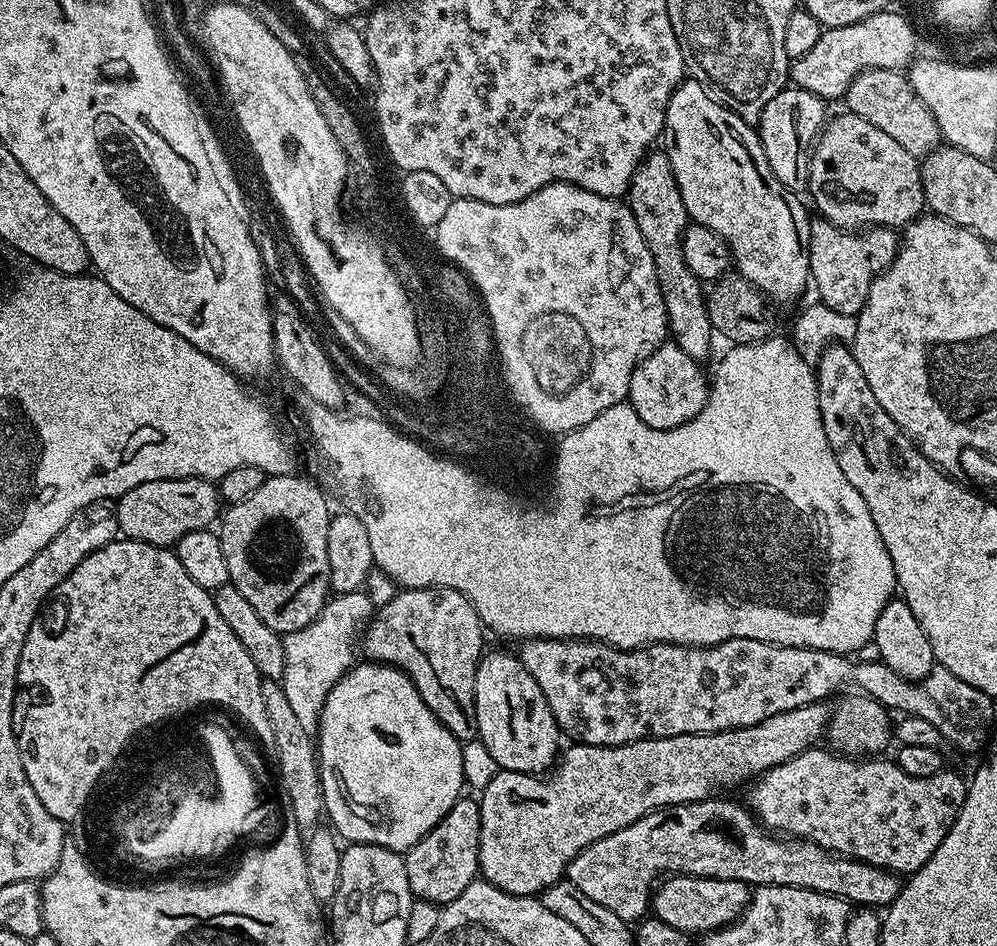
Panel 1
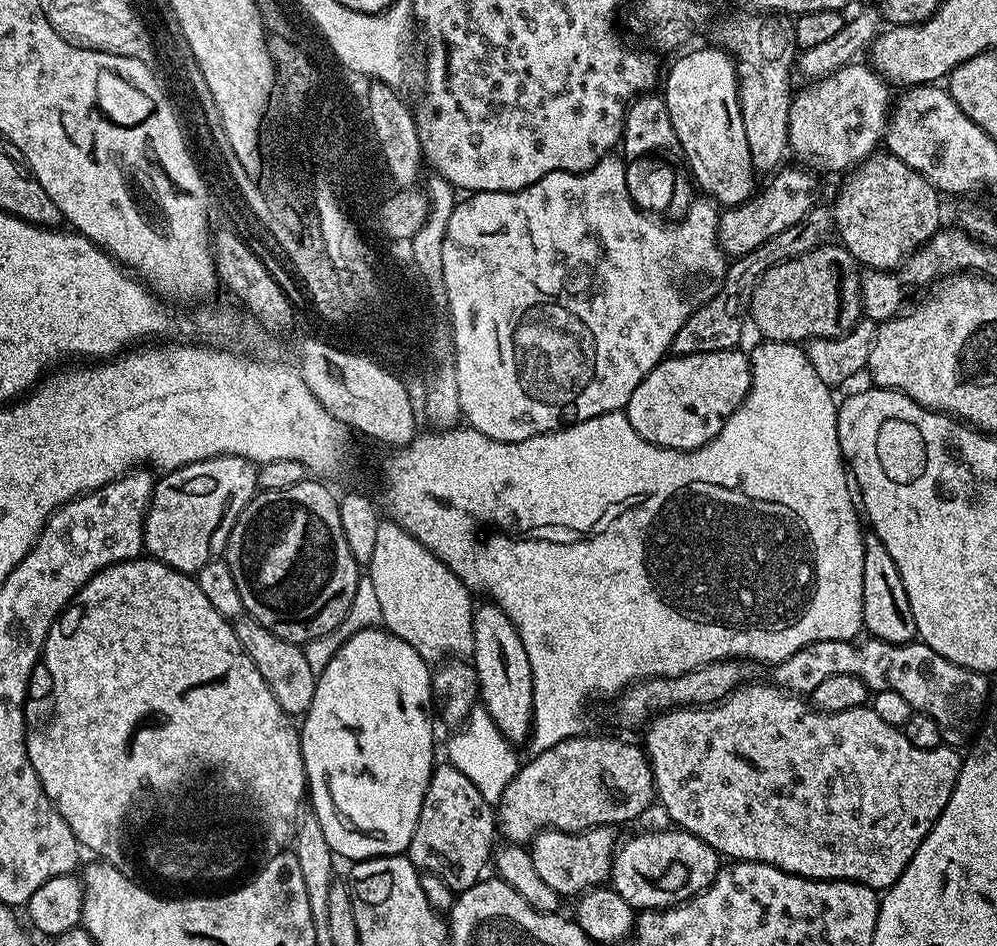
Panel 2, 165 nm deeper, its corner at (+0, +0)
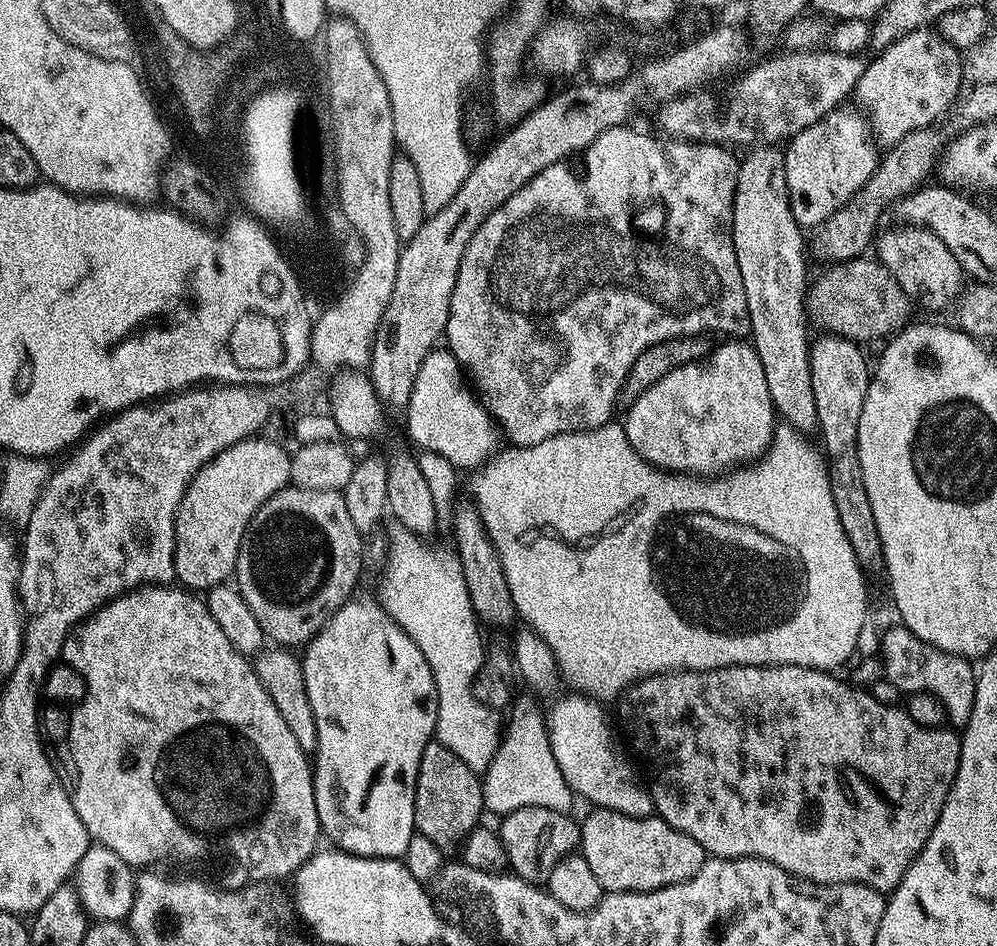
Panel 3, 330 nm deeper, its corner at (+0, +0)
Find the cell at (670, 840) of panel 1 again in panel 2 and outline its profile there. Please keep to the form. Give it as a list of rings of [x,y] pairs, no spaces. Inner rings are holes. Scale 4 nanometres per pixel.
[[[612,826],[588,828],[584,832],[560,832],[556,828],[540,832],[530,842],[534,870],[538,870],[542,882],[560,898],[576,898],[591,888],[607,885],[612,874],[612,858],[618,847],[616,832]]]

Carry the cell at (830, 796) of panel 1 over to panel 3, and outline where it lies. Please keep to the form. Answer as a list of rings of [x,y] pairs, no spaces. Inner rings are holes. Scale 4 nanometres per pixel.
[[[774,664],[763,668],[762,666],[730,666],[729,668],[715,668],[714,670],[706,670],[705,672],[663,672],[661,676],[648,676],[644,680],[639,680],[633,684],[631,688],[625,690],[623,696],[619,697],[620,704],[620,720],[624,723],[624,728],[628,731],[627,743],[632,743],[631,751],[644,759],[644,764],[648,767],[648,772],[652,775],[650,779],[650,791],[652,793],[652,806],[655,815],[659,816],[670,826],[674,826],[674,830],[678,830],[682,834],[686,834],[690,838],[694,838],[694,842],[698,842],[704,848],[705,853],[711,854],[716,858],[739,858],[741,856],[750,856],[753,860],[765,860],[774,866],[778,866],[782,870],[786,870],[792,876],[801,876],[803,880],[813,880],[815,884],[864,884],[868,888],[873,888],[881,894],[890,894],[902,882],[902,878],[906,874],[906,870],[916,861],[918,854],[926,846],[928,839],[932,837],[934,826],[938,822],[938,814],[942,814],[942,806],[946,802],[946,798],[952,789],[952,783],[956,777],[958,770],[958,762],[960,761],[960,742],[961,737],[955,736],[951,727],[943,728],[923,728],[918,726],[918,722],[914,722],[914,718],[908,716],[907,711],[903,707],[895,704],[883,704],[872,696],[871,691],[865,690],[863,687],[857,686],[855,683],[847,684],[844,680],[839,680],[839,675],[833,674],[828,670],[819,668],[803,668],[802,666],[794,666],[793,664]]]

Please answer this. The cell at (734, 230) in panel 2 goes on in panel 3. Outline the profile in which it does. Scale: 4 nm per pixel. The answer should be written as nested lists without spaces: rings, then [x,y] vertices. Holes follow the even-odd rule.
[[[837,110],[824,116],[818,122],[814,122],[814,126],[806,126],[806,130],[802,130],[787,141],[786,147],[783,149],[786,186],[790,194],[790,210],[801,229],[819,228],[837,210],[846,206],[850,202],[850,198],[854,198],[854,194],[858,194],[858,190],[862,190],[862,186],[866,186],[869,178],[876,173],[877,165],[882,159],[881,153],[879,151],[876,153],[878,144],[874,139],[869,121],[859,111],[856,111],[857,113],[844,111]]]

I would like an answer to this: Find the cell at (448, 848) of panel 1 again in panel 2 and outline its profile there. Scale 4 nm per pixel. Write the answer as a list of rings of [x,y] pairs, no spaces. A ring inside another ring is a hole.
[[[447,762],[437,763],[426,786],[426,798],[422,798],[422,810],[416,816],[416,829],[408,839],[406,855],[414,867],[421,873],[437,875],[459,894],[485,875],[484,867],[489,867],[497,840],[498,816],[493,805],[478,794],[462,770]]]

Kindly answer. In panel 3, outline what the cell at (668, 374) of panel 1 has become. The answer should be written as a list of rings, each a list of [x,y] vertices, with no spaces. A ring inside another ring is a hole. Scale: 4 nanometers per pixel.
[[[748,342],[717,343],[709,356],[698,364],[678,366],[666,378],[654,382],[642,398],[626,409],[622,423],[630,446],[655,468],[677,474],[691,474],[701,478],[721,475],[737,466],[753,463],[772,445],[772,435],[778,427],[778,413],[772,405],[766,374],[755,348]]]

